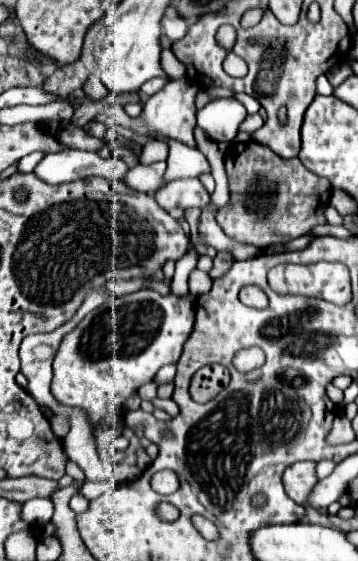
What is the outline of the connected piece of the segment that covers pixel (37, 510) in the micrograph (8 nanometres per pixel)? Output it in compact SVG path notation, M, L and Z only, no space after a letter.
M31 499L21 507L21 519L35 527L35 525L43 525L45 521L49 521L53 515L53 501L51 499Z

